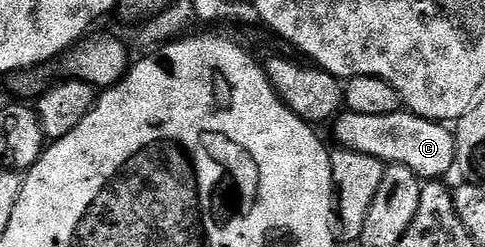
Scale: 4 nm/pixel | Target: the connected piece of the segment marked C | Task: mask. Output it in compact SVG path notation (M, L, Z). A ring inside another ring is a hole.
M401 110L399 112L395 112L394 114L386 114L386 115L368 115L368 114L354 114L350 111L343 111L342 116L339 116L333 121L332 126L334 126L334 136L338 140L336 141L341 147L352 149L355 152L368 154L370 157L378 158L379 160L383 161L385 164L400 164L405 165L408 169L414 170L416 175L421 178L422 180L436 180L442 178L449 169L452 170L453 166L455 165L455 158L456 158L456 142L455 142L455 135L447 128L443 123L433 121L433 120L426 120L422 119L421 116L416 116L412 112L407 110Z

